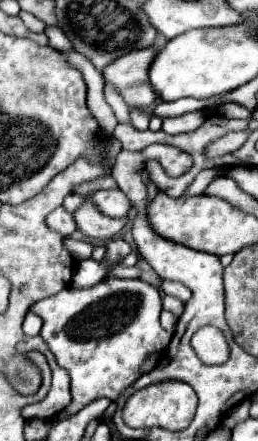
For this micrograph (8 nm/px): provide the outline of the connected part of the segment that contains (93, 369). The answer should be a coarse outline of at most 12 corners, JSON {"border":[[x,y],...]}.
{"border":[[141,279],[31,307],[73,415],[115,401],[172,334]]}

